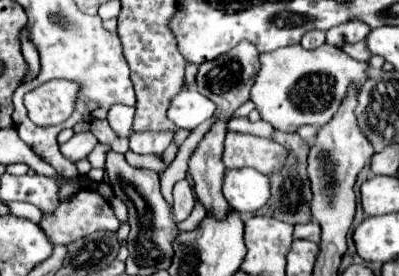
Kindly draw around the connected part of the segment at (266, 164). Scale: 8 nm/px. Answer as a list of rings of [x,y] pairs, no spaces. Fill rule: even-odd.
[[[227,132],[223,164],[231,168],[255,168],[261,174],[277,174],[287,160],[287,150],[275,140],[251,134]]]

